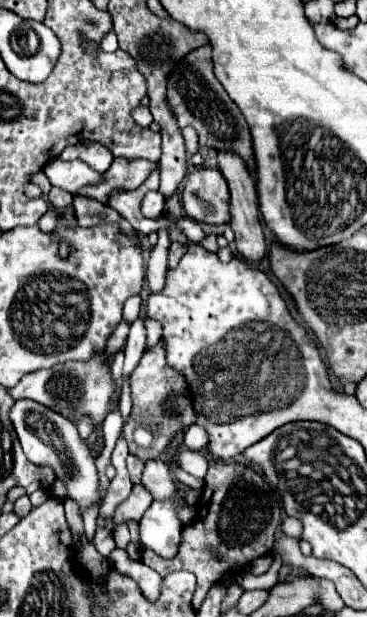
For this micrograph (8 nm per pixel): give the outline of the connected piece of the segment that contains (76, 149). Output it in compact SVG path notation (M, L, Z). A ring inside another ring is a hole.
M79 143L79 145L65 147L59 157L61 157L63 161L81 159L81 161L85 161L89 167L93 167L95 171L107 171L109 165L113 163L111 151L107 151L107 147L103 147L103 145L99 145L99 143Z

